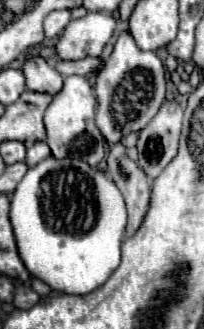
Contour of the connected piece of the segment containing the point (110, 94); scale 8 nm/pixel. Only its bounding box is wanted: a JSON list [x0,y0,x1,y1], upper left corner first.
[96,32,166,144]

